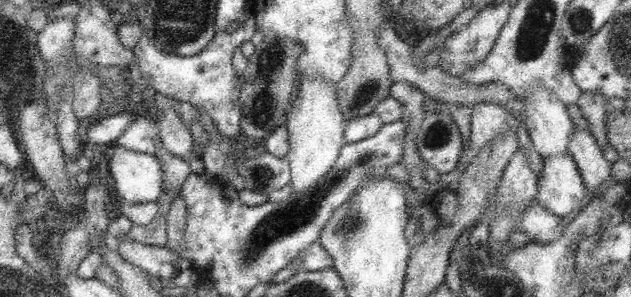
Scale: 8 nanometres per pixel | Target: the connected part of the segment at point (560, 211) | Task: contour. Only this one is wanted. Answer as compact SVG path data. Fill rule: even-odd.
M568 152L553 154L543 160L537 184L538 203L558 217L578 212L588 199L577 163Z

